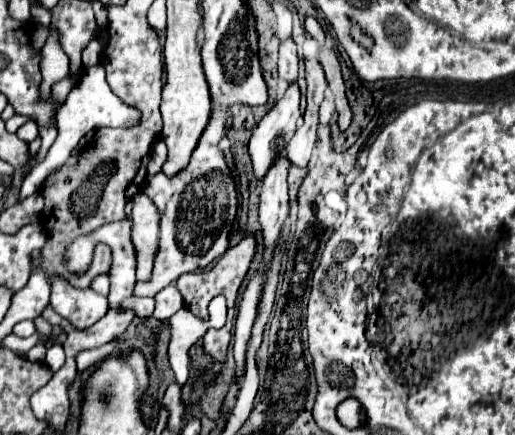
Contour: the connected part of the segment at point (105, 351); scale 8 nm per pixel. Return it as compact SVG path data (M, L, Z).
M115 340L109 342L109 344L105 344L105 346L101 346L101 348L95 348L95 350L83 350L83 352L77 356L77 386L81 384L81 374L83 374L83 370L87 370L89 366L99 364L101 358L105 358L105 356L109 356L109 354L113 354L113 352L117 352L117 342L115 342Z

